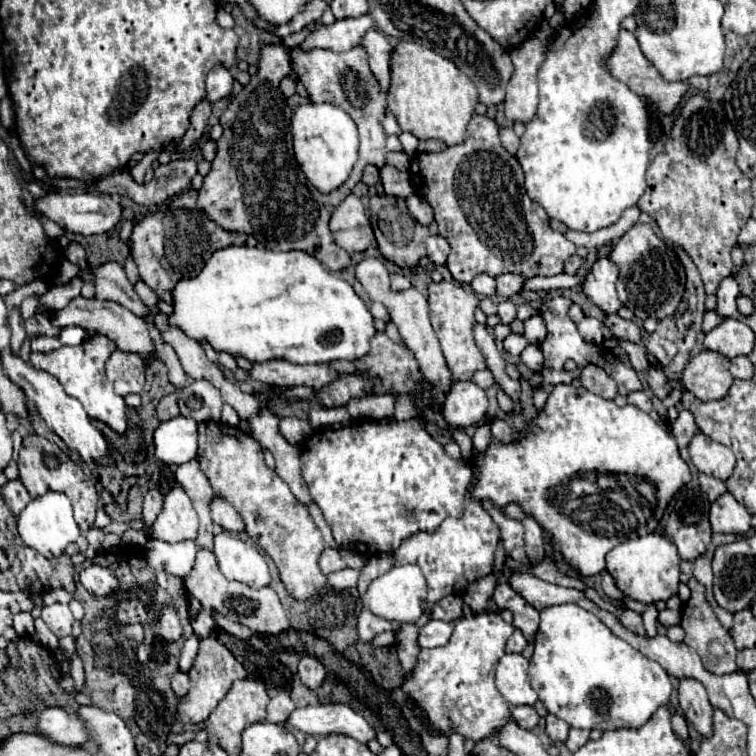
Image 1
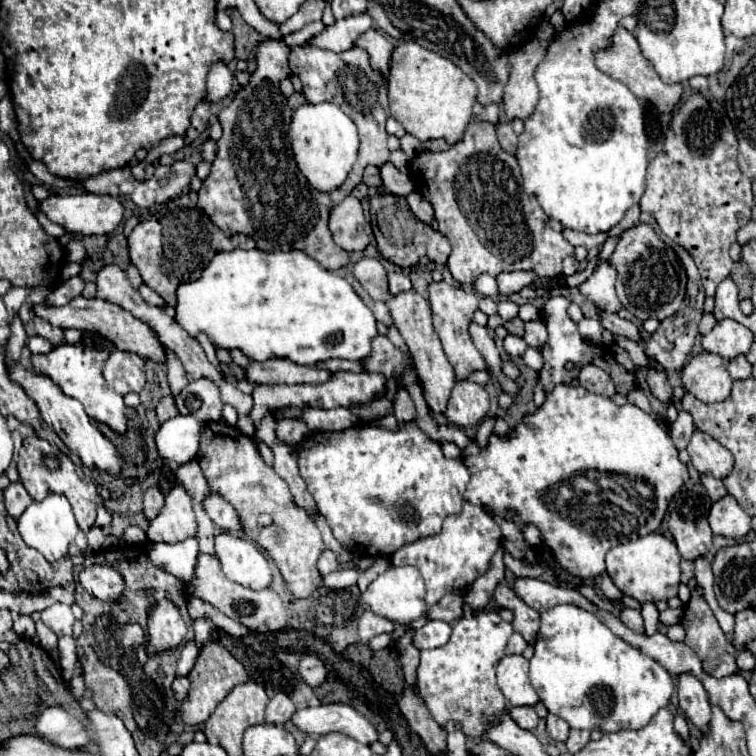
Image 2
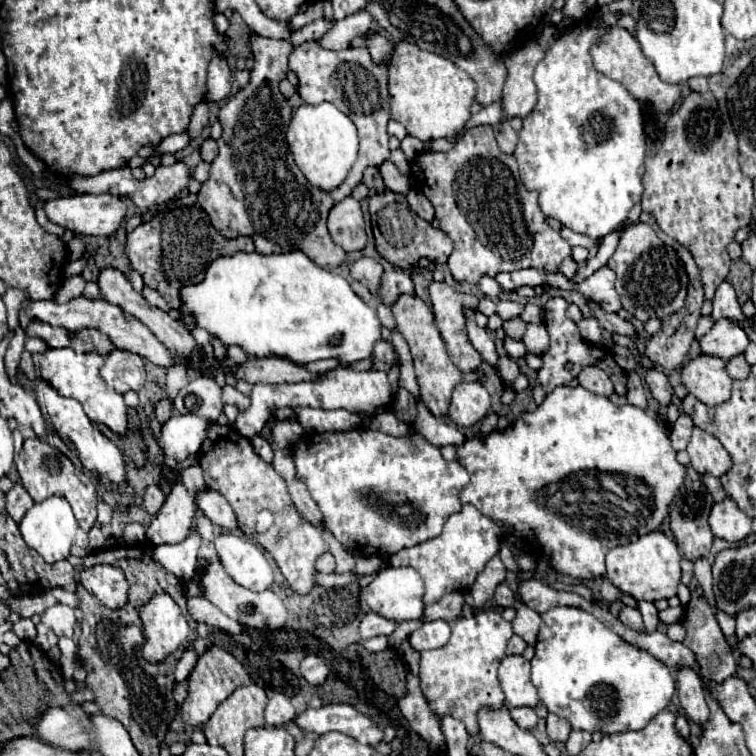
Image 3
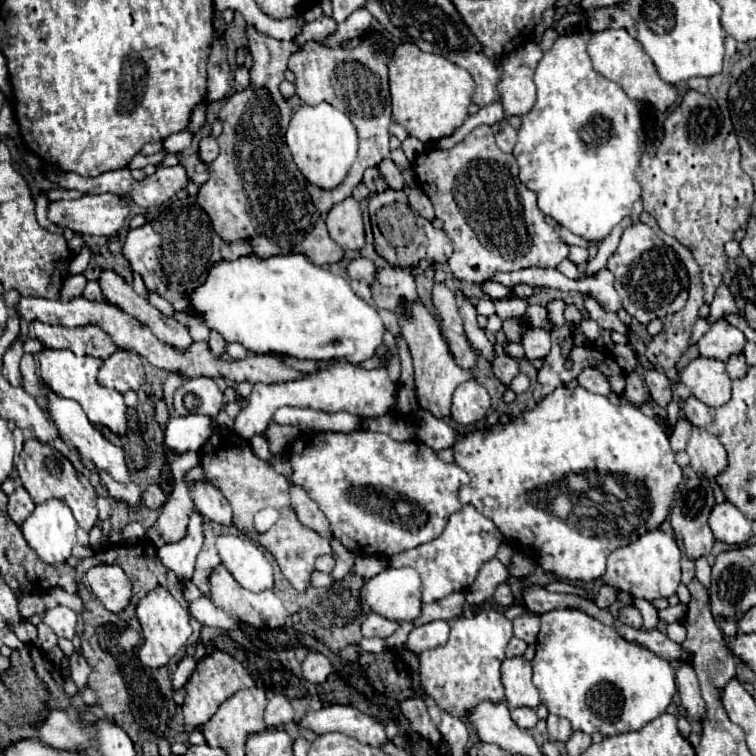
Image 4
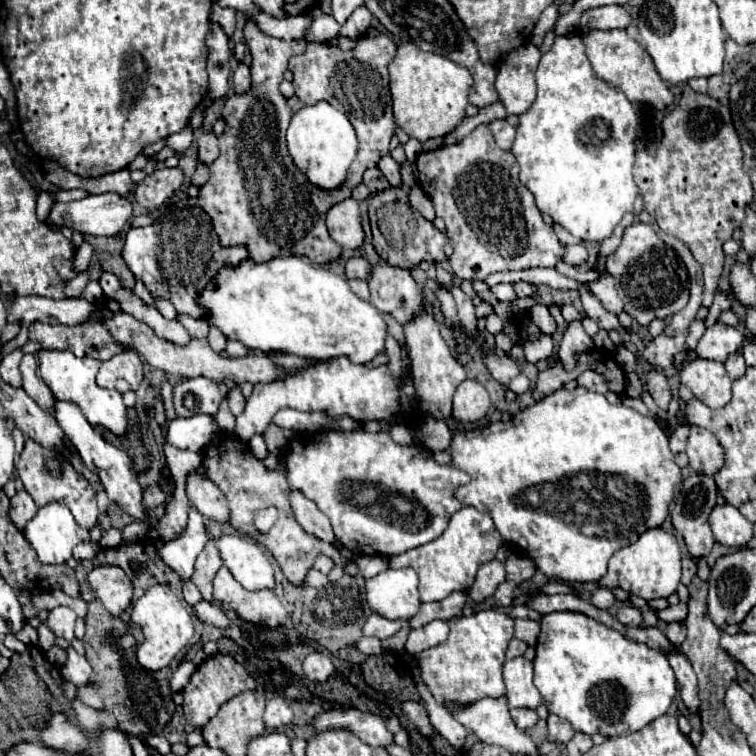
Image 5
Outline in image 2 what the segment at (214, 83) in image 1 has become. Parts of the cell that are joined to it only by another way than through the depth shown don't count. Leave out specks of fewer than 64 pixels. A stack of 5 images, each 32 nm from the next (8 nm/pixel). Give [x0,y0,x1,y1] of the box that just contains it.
[206,60,234,102]

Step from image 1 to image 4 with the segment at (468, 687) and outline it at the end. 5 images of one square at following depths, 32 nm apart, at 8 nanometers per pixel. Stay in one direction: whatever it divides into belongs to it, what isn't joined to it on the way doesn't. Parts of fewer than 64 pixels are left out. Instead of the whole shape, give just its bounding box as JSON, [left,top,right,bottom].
[420,610,512,716]

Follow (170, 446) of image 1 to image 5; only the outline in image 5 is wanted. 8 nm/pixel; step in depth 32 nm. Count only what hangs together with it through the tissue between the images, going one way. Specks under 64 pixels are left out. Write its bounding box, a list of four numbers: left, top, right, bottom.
[166,414,220,452]

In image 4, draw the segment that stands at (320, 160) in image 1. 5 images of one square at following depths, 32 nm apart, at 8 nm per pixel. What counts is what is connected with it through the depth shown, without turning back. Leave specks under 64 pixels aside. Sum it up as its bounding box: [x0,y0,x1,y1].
[286,102,358,190]

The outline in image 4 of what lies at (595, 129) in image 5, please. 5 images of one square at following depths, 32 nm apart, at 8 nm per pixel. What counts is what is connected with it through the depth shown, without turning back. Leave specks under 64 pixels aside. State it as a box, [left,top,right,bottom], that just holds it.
[512,30,642,242]

